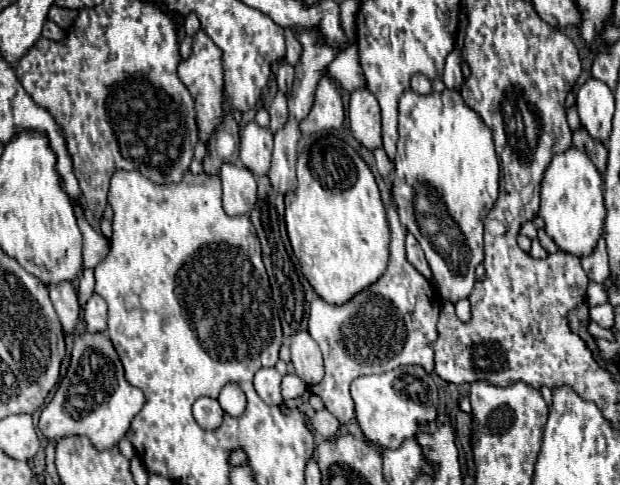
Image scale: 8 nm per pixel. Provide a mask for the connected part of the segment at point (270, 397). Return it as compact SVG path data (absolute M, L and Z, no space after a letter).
M261 368L257 370L253 384L259 394L259 398L269 406L279 406L283 402L281 398L281 374L275 368Z

